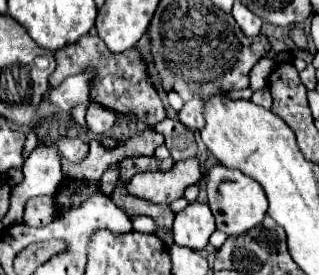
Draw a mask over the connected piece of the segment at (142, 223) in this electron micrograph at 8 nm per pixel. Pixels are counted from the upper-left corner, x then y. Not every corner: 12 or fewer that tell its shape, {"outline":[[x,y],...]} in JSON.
{"outline":[[132,217],[136,231],[158,233],[160,227],[152,217]]}

